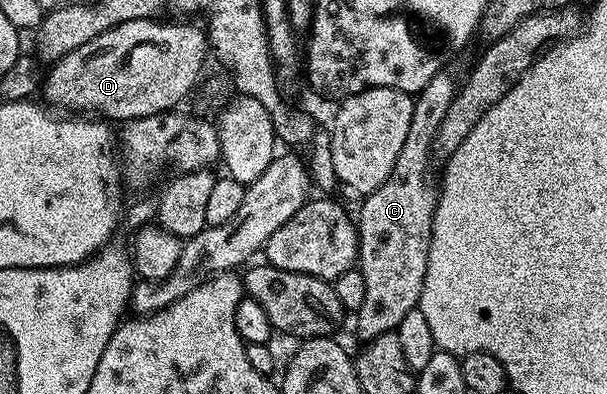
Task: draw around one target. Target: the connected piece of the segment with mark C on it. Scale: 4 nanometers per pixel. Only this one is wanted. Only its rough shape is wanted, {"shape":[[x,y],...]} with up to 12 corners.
{"shape":[[446,70],[415,96],[393,173],[362,200],[363,341],[416,310],[439,200]]}

